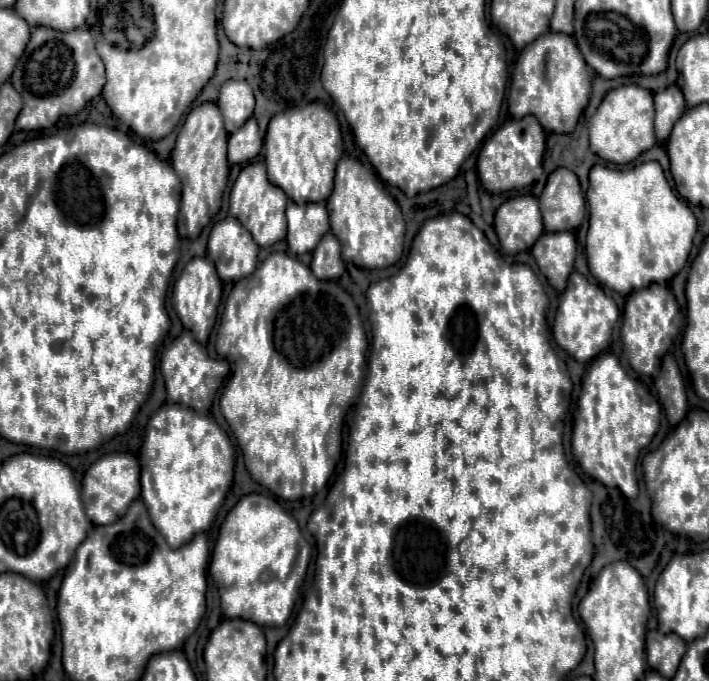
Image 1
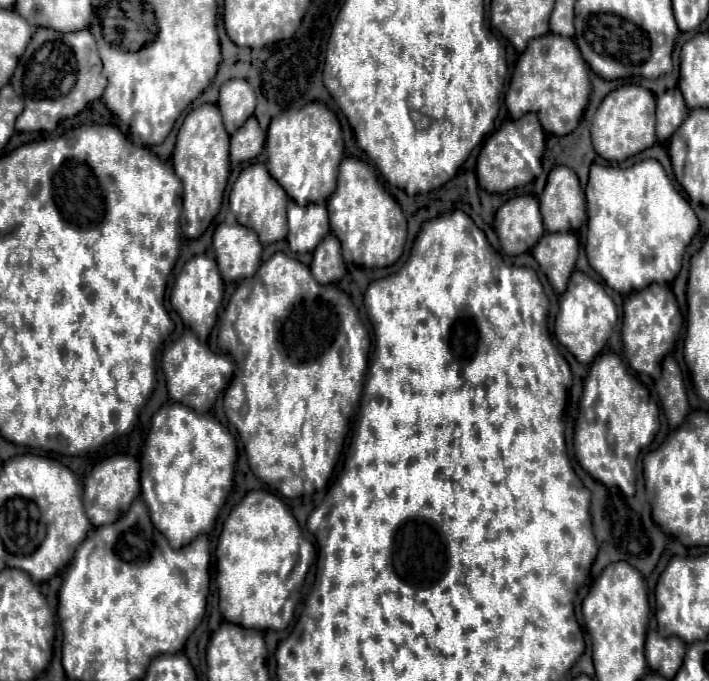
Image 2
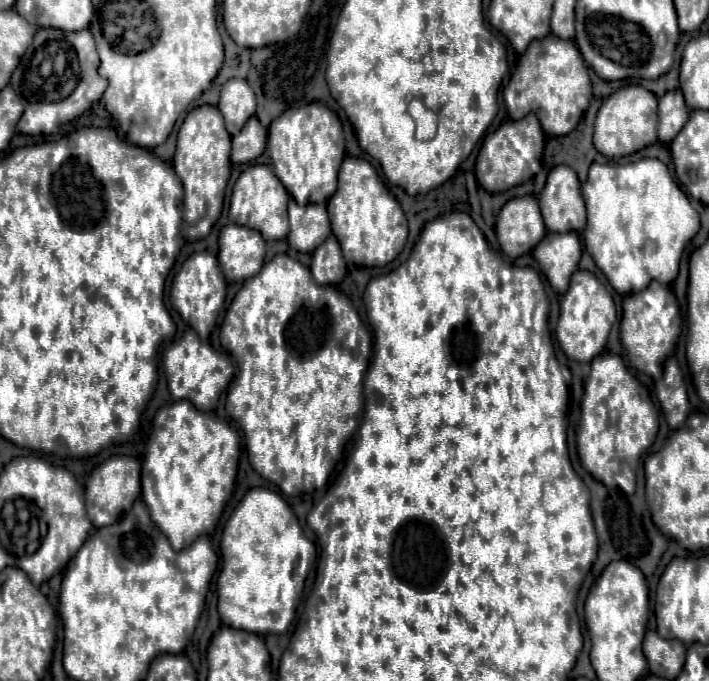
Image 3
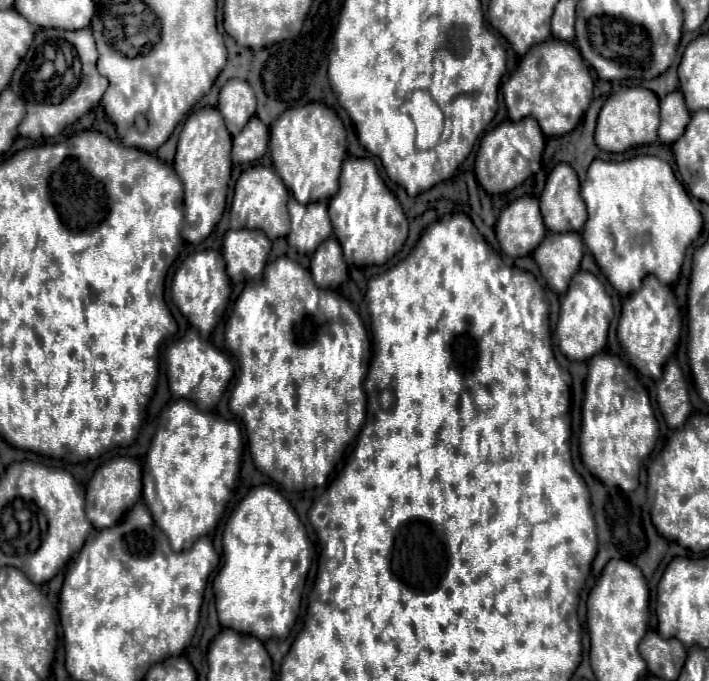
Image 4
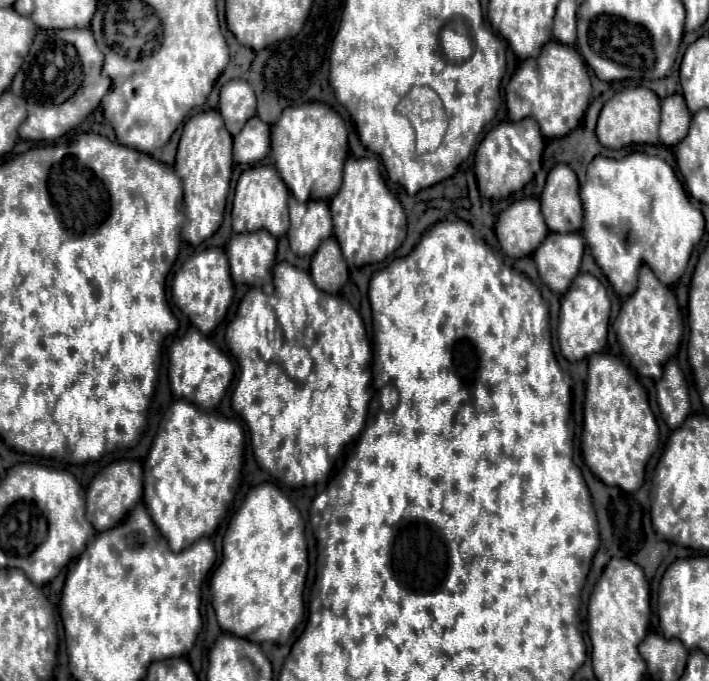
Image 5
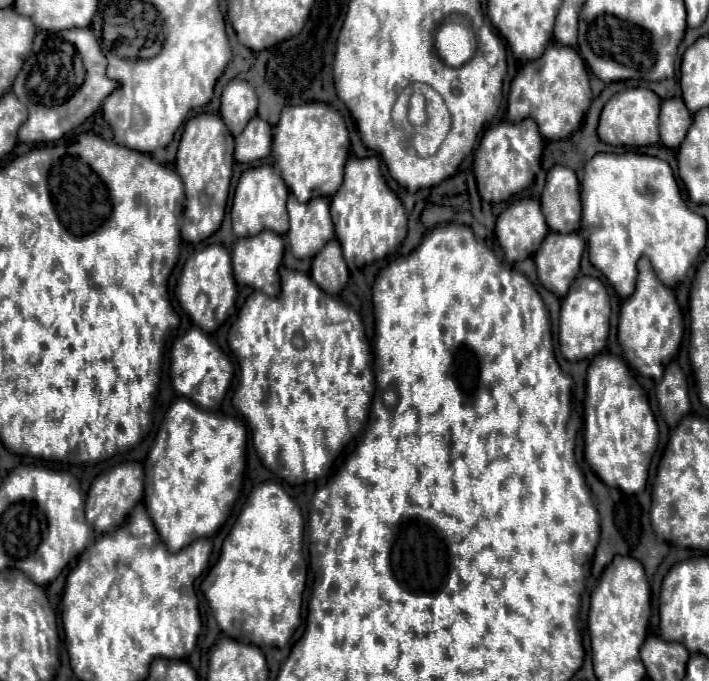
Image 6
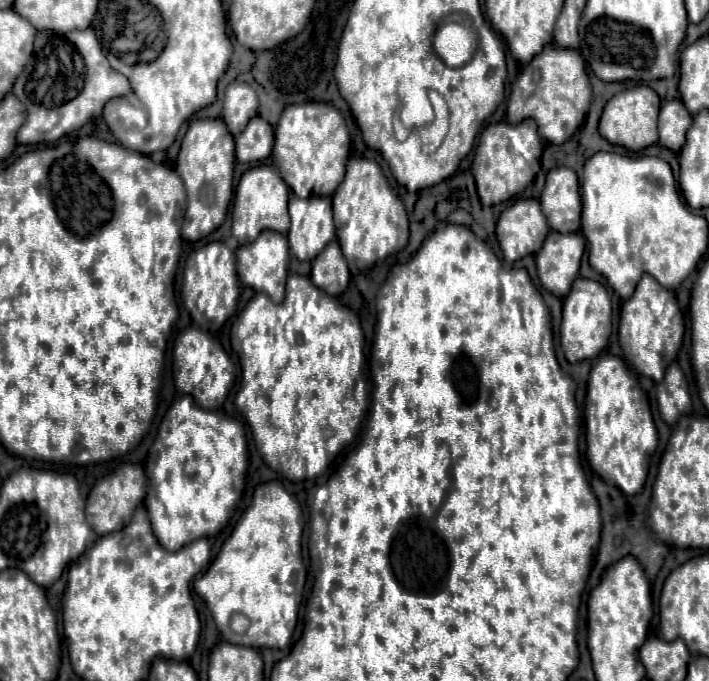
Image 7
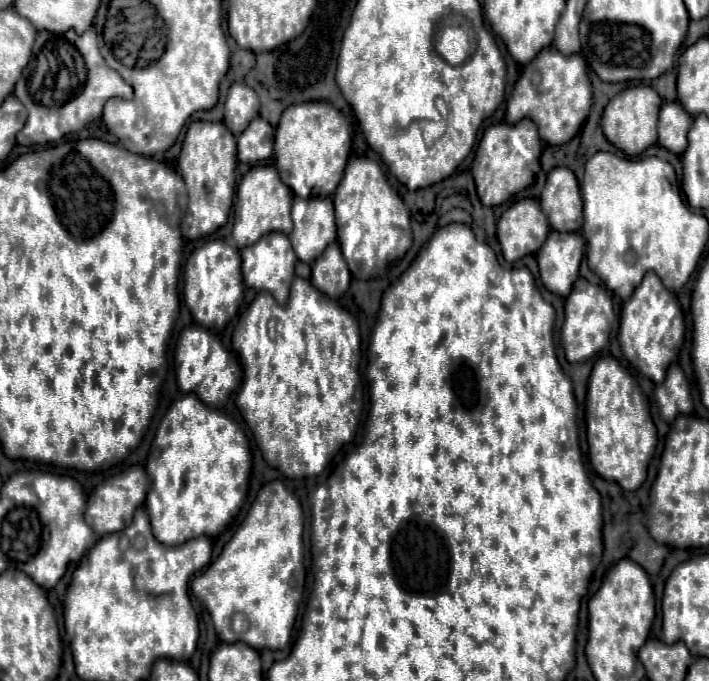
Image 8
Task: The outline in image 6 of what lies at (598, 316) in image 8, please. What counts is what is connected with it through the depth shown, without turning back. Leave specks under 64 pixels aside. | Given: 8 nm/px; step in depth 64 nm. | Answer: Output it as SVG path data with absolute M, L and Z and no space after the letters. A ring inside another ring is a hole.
M578 276L574 280L570 292L566 294L566 298L562 298L562 312L560 312L560 350L562 350L562 356L570 362L576 362L576 360L584 360L584 358L590 358L590 356L602 352L606 346L608 330L610 330L610 302L608 302L606 286L598 278Z

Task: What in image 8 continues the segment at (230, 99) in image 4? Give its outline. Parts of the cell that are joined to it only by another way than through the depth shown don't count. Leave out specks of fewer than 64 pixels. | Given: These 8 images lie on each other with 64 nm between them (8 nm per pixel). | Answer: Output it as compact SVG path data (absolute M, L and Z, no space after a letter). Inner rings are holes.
M234 82L228 90L228 98L224 104L224 124L234 134L240 136L248 122L258 114L260 100L256 92L244 82Z

